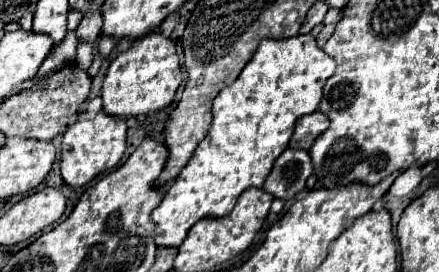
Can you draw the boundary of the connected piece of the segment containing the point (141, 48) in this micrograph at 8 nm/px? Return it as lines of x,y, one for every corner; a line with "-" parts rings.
150,33
144,39
134,41
128,51
120,53
110,63
102,85
104,113
122,119
156,113
174,101
180,83
182,83
182,71
176,45
160,33

